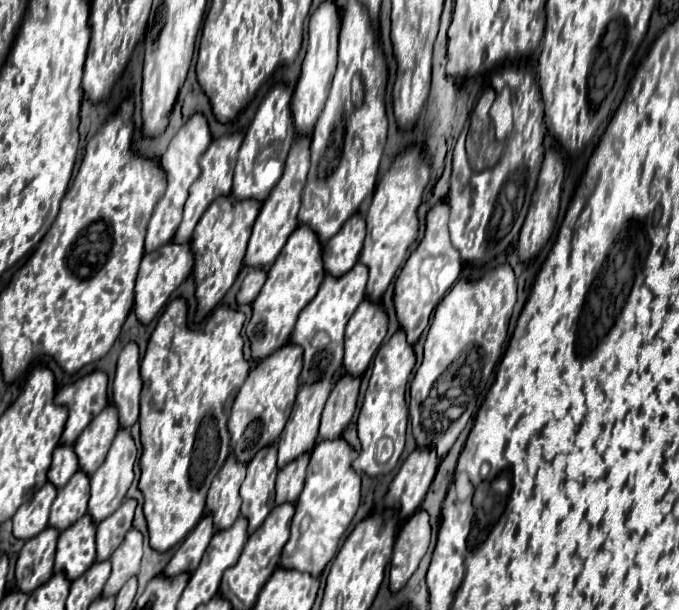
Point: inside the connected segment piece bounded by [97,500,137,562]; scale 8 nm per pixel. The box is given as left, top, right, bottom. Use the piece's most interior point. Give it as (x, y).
(110, 533)

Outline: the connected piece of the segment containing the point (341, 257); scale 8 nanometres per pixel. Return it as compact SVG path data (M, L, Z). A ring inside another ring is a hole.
M355 214L323 248L325 272L335 278L347 274L359 260L363 240L365 240L365 218L361 214Z

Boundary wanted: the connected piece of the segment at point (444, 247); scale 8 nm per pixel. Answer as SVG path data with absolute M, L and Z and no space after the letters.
M439 202L427 212L425 236L417 244L417 248L411 252L411 256L407 258L403 270L399 272L395 280L393 302L395 302L399 326L405 330L409 344L415 344L419 340L421 332L429 324L431 312L435 310L439 300L449 292L449 288L457 282L461 274L461 256L449 240L447 224L449 224L449 206L447 202Z

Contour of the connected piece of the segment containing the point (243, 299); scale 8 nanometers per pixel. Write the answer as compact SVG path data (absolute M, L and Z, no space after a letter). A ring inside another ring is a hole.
M253 268L253 270L245 276L245 280L243 280L243 284L241 284L241 290L239 290L239 294L237 294L237 304L251 304L251 302L257 298L259 290L263 288L265 278L267 278L267 272L265 272L265 270Z

